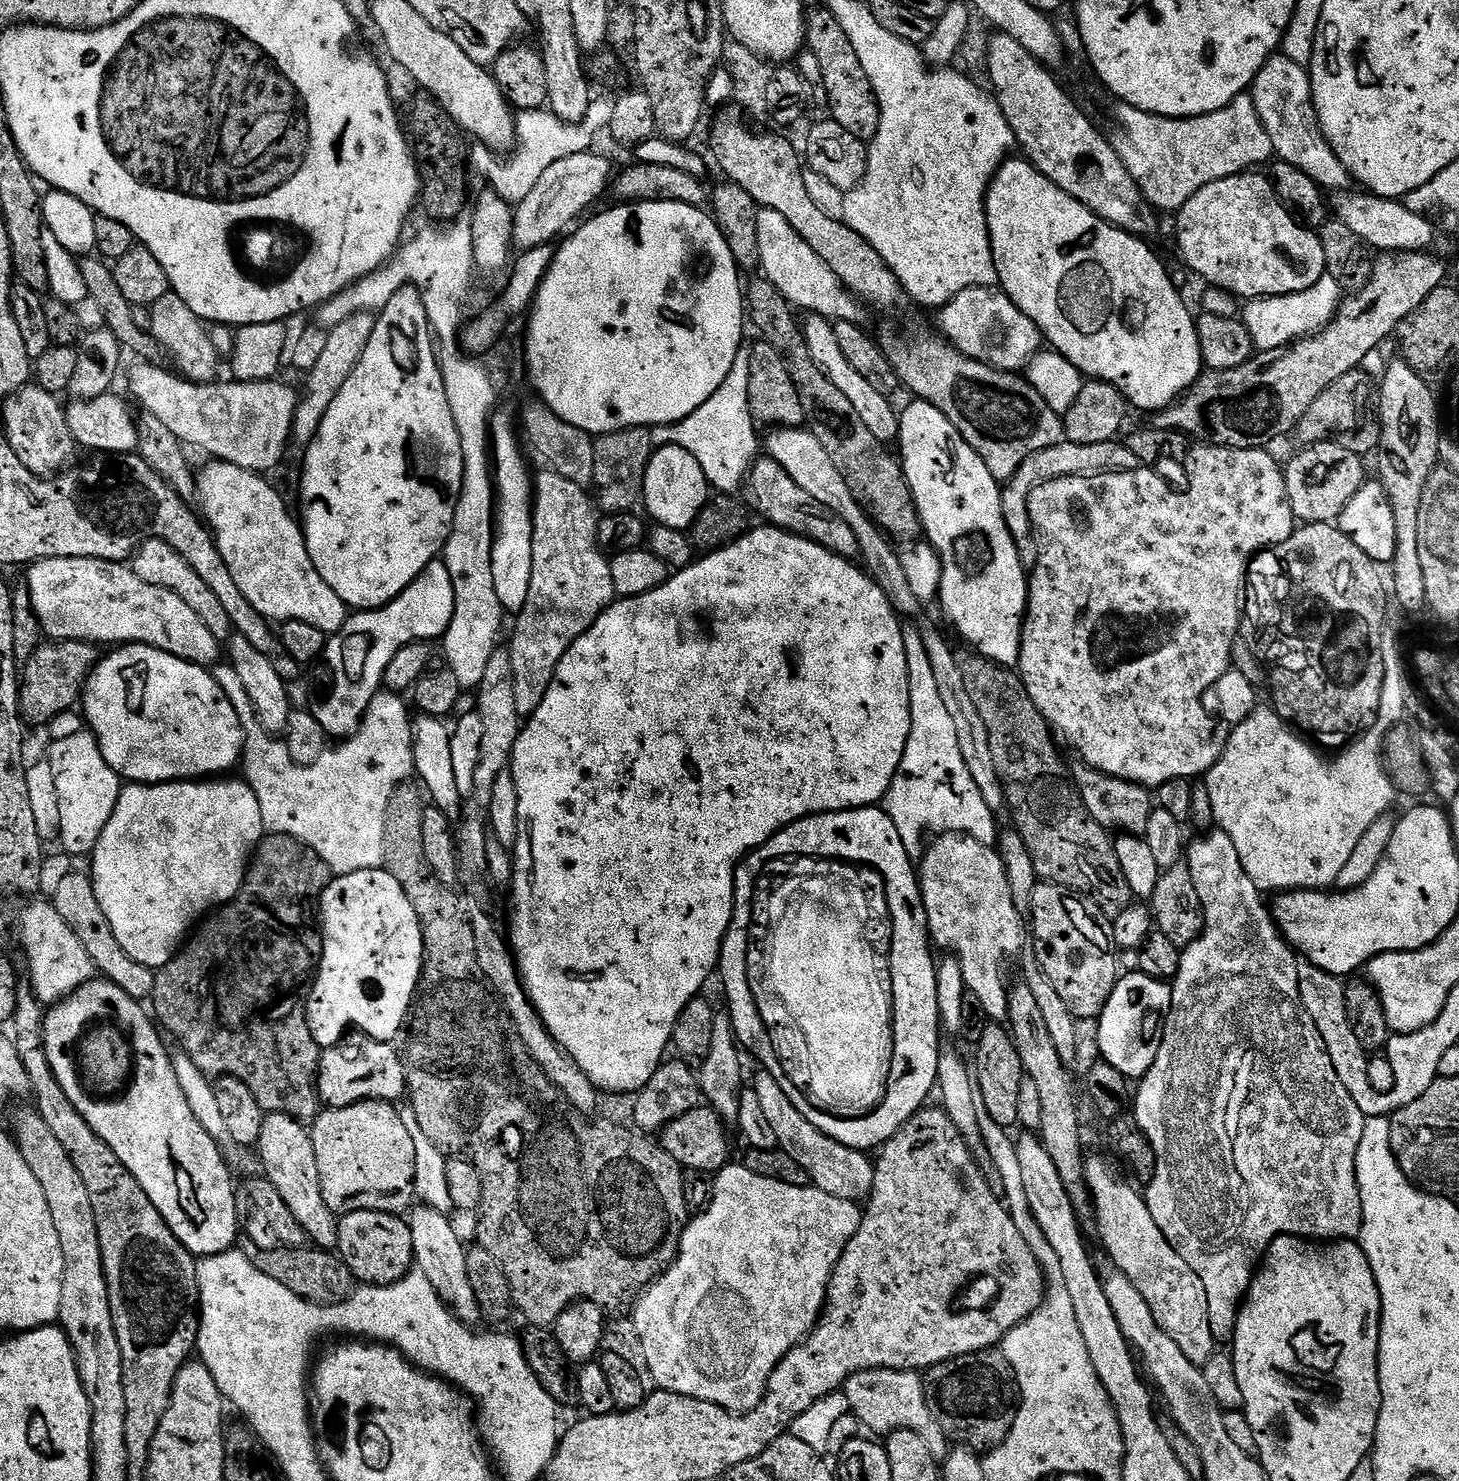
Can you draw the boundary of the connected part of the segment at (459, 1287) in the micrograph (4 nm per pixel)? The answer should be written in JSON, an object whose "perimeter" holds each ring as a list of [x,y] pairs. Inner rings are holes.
{"perimeter":[[[416,1206],[411,1209],[408,1225],[414,1238],[415,1267],[426,1274],[426,1278],[430,1278],[430,1286],[434,1286],[436,1293],[462,1323],[469,1326],[481,1323],[480,1307],[468,1273],[466,1244],[454,1234],[449,1217],[436,1209]]]}

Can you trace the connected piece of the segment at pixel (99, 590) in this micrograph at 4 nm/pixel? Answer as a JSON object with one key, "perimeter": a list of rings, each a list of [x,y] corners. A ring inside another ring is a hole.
{"perimeter":[[[50,558],[38,560],[27,569],[26,587],[34,614],[40,623],[40,631],[49,640],[88,640],[97,646],[123,646],[145,644],[174,654],[191,664],[212,666],[221,659],[221,641],[210,634],[206,622],[170,590],[150,586],[134,574],[127,563],[114,560],[91,560],[90,558]]]}

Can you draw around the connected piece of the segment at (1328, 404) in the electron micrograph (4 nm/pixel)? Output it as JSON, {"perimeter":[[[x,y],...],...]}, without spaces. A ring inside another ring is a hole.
{"perimeter":[[[1361,367],[1350,370],[1350,374],[1342,374],[1342,378],[1330,382],[1330,386],[1326,386],[1326,390],[1322,390],[1322,394],[1318,394],[1317,400],[1310,405],[1310,410],[1302,414],[1294,436],[1295,439],[1300,439],[1299,443],[1304,446],[1322,444],[1335,438],[1339,447],[1348,448],[1353,456],[1361,458],[1367,457],[1367,452],[1375,453],[1380,446],[1380,393],[1377,381]]]}

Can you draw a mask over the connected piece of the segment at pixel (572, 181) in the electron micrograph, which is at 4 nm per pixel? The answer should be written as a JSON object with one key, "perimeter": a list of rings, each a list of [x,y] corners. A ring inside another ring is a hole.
{"perimeter":[[[596,150],[570,154],[570,158],[561,158],[554,162],[554,166],[548,167],[542,178],[538,178],[534,190],[530,190],[530,194],[526,194],[526,198],[515,205],[512,218],[513,245],[520,250],[537,248],[543,244],[552,244],[555,236],[563,237],[585,215],[583,212],[595,200],[603,198],[604,191],[609,191],[613,179],[611,162],[606,157],[599,156]]]}

